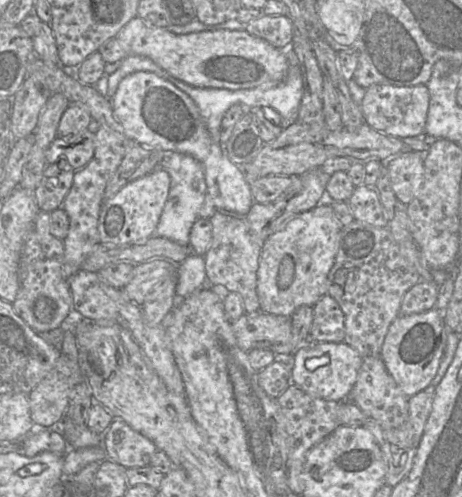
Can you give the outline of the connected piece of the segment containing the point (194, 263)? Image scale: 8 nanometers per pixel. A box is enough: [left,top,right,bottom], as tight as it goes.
[176,254,209,299]

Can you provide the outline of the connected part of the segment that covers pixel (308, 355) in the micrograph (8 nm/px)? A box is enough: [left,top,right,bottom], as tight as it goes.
[291,341,363,400]

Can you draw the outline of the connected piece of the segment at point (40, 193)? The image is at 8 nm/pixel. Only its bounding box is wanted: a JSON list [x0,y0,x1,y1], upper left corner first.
[34,164,75,212]

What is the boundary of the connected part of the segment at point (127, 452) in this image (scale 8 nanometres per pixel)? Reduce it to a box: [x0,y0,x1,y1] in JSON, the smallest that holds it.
[102,418,158,468]

